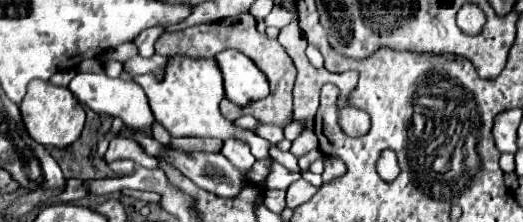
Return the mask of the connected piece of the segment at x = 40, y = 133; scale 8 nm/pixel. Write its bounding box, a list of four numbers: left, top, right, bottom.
[19,80,85,148]

